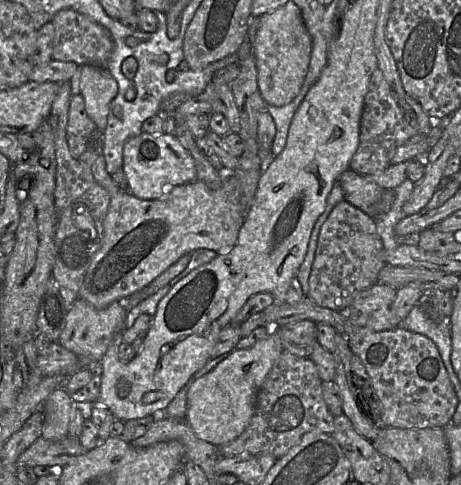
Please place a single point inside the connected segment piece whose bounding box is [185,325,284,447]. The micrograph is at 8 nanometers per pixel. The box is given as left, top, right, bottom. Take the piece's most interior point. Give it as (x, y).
(220, 404)

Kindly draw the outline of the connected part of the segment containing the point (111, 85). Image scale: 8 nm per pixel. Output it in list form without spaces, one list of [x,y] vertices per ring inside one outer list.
[[[84,65],[80,75],[80,90],[89,118],[104,131],[110,104],[118,93],[117,81],[105,67]]]

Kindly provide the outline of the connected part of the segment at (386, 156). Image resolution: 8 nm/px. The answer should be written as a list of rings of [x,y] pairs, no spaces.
[[[377,68],[370,77],[360,122],[359,146],[351,159],[350,169],[361,175],[382,172],[391,165],[396,150],[411,137],[406,113],[392,97],[382,71]]]

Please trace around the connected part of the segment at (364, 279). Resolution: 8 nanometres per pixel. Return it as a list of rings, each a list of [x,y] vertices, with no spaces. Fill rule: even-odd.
[[[345,200],[339,202],[321,227],[306,297],[321,307],[346,312],[353,299],[361,291],[378,283],[378,274],[386,265],[382,261],[383,248],[374,219]]]

